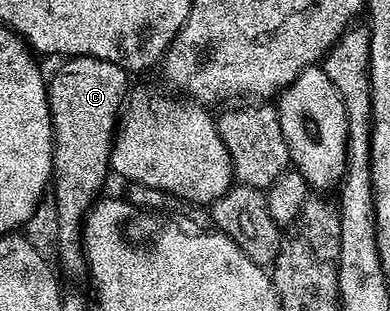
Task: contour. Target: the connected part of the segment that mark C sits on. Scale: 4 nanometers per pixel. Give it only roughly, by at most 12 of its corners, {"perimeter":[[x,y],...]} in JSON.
{"perimeter":[[71,56],[47,80],[60,271],[111,176],[130,73]]}

